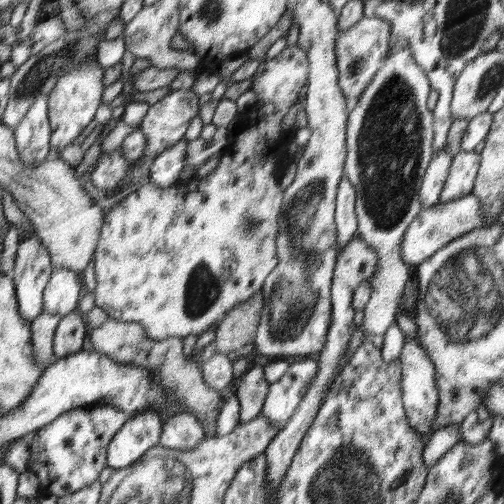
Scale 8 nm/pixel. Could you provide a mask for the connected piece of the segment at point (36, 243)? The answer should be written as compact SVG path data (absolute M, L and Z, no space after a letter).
M20 232L20 246L16 252L13 276L18 292L19 312L32 322L42 314L43 296L54 272L52 256L36 236L28 238Z

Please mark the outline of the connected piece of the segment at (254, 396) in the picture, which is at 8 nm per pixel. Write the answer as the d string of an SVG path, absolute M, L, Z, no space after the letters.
M255 364L236 381L235 394L240 405L239 424L261 414L270 384L264 378L263 367Z

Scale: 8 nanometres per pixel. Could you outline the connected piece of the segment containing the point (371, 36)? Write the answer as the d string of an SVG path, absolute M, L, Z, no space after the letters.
M362 17L348 30L339 30L335 49L337 56L338 86L348 102L355 103L383 64L389 53L391 24L385 18Z

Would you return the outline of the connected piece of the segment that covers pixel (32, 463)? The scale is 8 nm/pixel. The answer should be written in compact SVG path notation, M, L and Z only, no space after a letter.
M109 403L72 408L30 435L27 470L34 472L41 486L57 497L90 486L106 469L106 448L128 419L123 409Z

